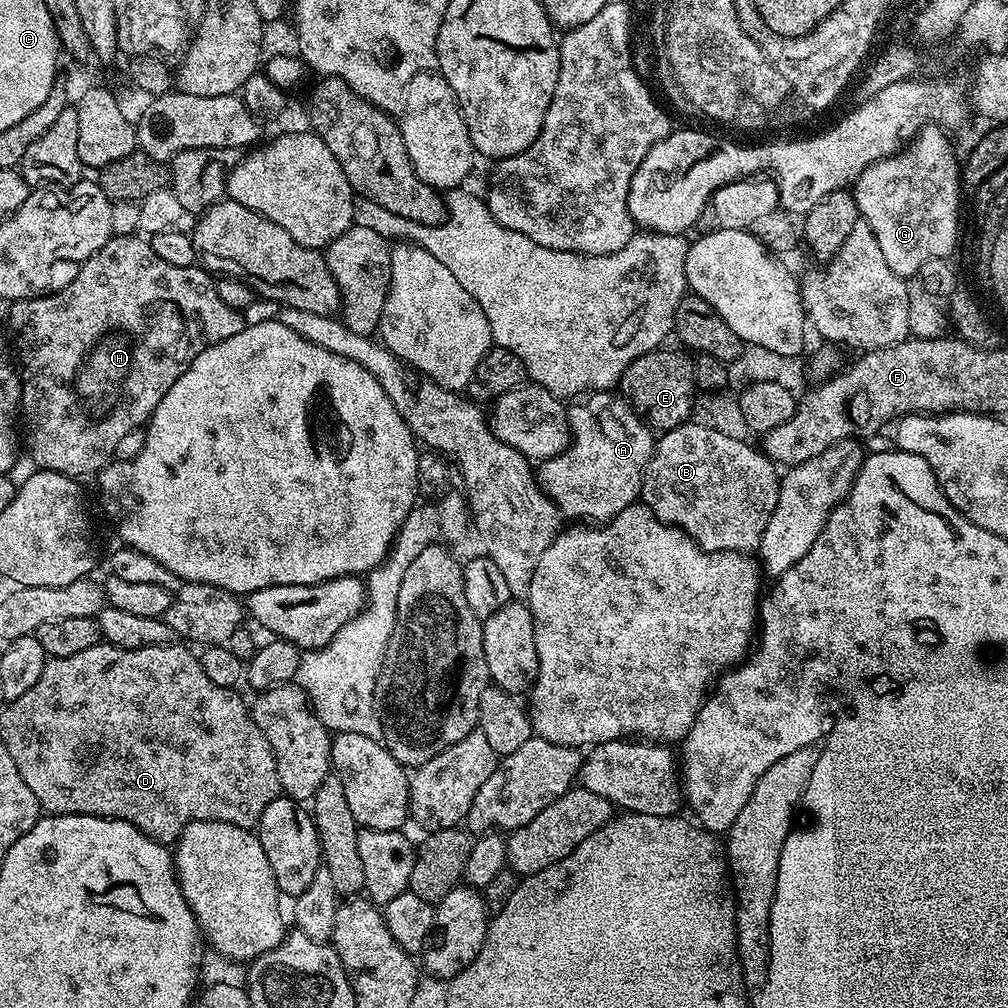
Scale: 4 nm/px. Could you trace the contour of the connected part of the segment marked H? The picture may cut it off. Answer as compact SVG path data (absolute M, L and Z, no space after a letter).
M113 235L89 259L79 265L76 277L65 288L57 287L43 296L34 296L30 300L13 300L7 305L8 328L12 331L11 343L14 345L14 356L18 361L20 373L20 406L22 409L22 428L28 431L28 452L37 469L45 468L51 472L61 472L73 478L81 478L87 472L99 473L105 464L113 459L116 447L131 434L135 428L143 429L151 420L158 402L166 398L166 390L182 378L182 374L190 366L190 362L202 350L222 342L226 338L234 338L244 329L244 313L241 309L226 306L222 298L218 298L216 280L211 271L200 266L170 266L170 262L162 262L158 254L154 254L151 243L143 235Z

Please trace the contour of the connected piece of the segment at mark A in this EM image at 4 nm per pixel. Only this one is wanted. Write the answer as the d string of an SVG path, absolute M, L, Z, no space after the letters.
M593 390L581 395L573 404L576 405L571 405L571 407L568 408L568 425L572 427L572 440L568 443L568 449L565 450L561 456L554 456L549 460L539 461L538 467L535 469L536 479L540 482L540 489L556 503L556 509L560 511L561 517L568 519L569 516L569 518L572 519L569 521L572 522L607 522L613 520L619 512L626 510L629 506L640 500L640 487L644 481L644 468L650 462L654 451L654 432L653 429L649 428L648 425L640 419L640 416L633 410L632 405L615 391Z

